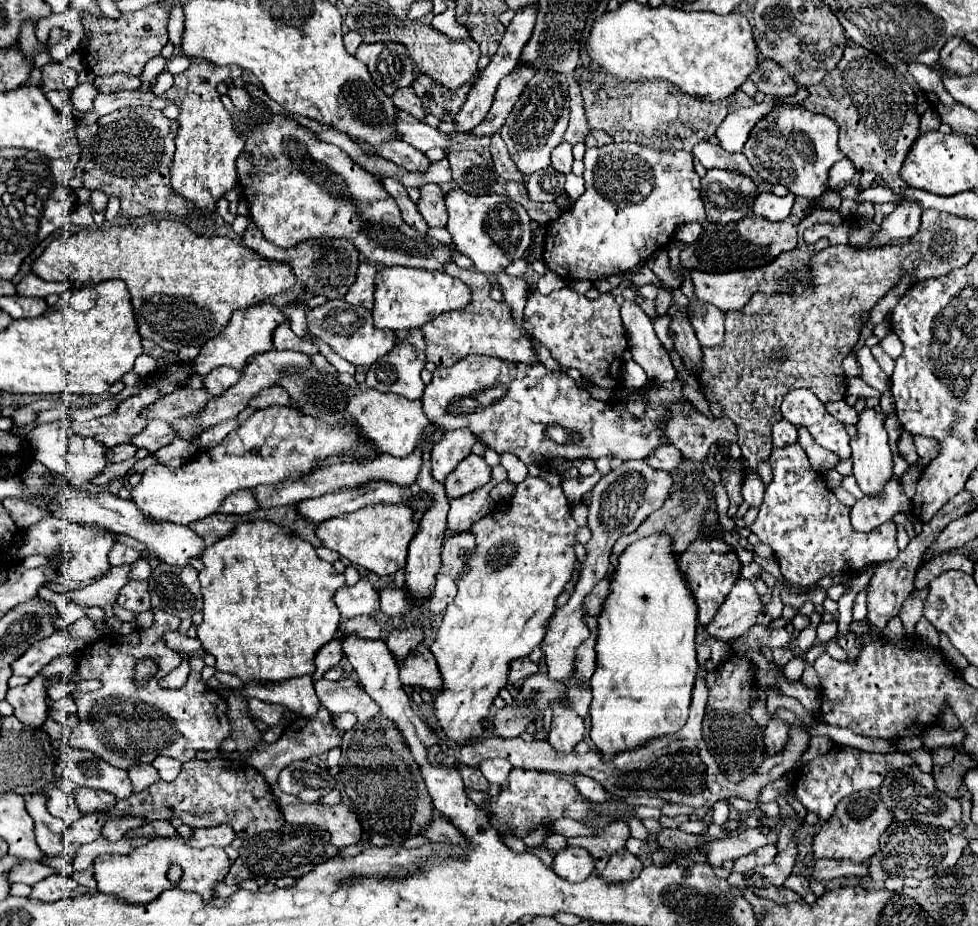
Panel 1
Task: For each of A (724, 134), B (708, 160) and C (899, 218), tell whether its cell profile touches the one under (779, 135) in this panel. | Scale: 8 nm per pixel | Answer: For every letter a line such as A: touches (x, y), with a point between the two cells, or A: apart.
A: touches (763, 116)
B: touches (751, 166)
C: apart

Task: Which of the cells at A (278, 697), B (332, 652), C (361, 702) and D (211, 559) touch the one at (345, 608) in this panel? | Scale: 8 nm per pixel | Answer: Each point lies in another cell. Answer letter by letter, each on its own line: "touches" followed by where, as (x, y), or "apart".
A: apart
B: apart
C: apart
D: touches (334, 601)

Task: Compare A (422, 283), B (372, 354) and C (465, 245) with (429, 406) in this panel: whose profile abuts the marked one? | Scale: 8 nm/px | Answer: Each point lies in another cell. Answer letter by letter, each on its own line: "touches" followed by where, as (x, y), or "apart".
A: apart
B: apart
C: apart

